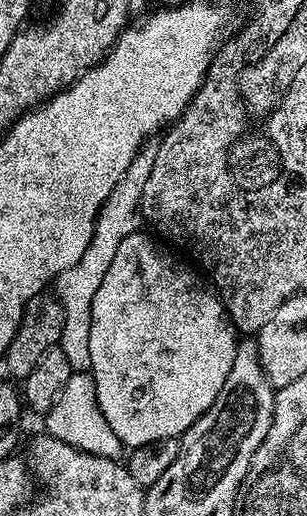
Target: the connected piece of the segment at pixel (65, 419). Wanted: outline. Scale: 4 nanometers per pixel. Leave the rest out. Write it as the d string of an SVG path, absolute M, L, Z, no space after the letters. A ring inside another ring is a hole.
M151 144L142 146L139 155L129 164L129 168L125 168L125 176L117 180L113 192L109 192L109 196L99 209L93 228L93 240L89 240L89 248L85 248L85 256L81 256L81 260L77 260L73 268L57 275L53 283L53 293L65 312L65 325L61 328L59 347L61 352L65 352L65 360L69 360L71 369L75 373L72 373L69 384L61 388L61 396L57 396L53 408L47 411L45 430L57 440L75 446L78 450L89 452L93 456L118 459L125 450L123 442L117 440L117 435L113 433L113 428L109 428L97 404L95 381L92 380L90 373L87 373L91 368L89 324L93 312L93 296L97 296L97 288L101 288L101 280L105 277L105 272L109 268L109 263L113 261L121 240L125 240L125 236L134 234L140 229L139 205L141 196L145 192L145 180L149 180L149 172L153 172L154 159L155 146ZM79 370L83 370L83 374L79 374Z

